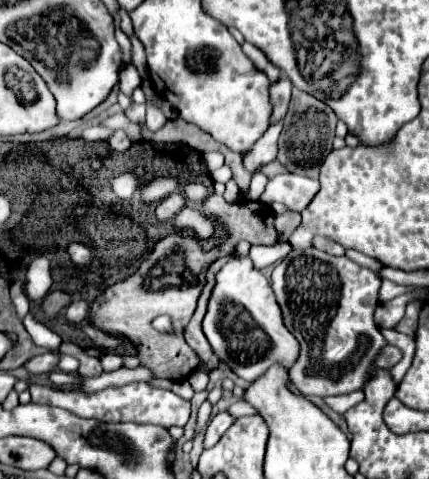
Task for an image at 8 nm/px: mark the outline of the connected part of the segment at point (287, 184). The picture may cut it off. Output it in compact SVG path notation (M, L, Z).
M281 174L272 181L268 181L264 193L260 195L260 203L270 205L278 201L292 211L302 211L318 193L318 189L320 189L320 183L316 179L306 181L306 177L299 174Z

